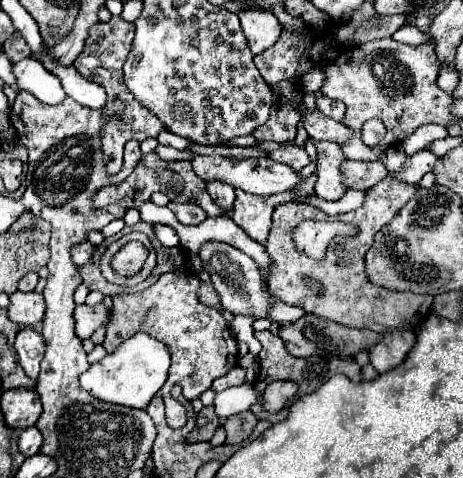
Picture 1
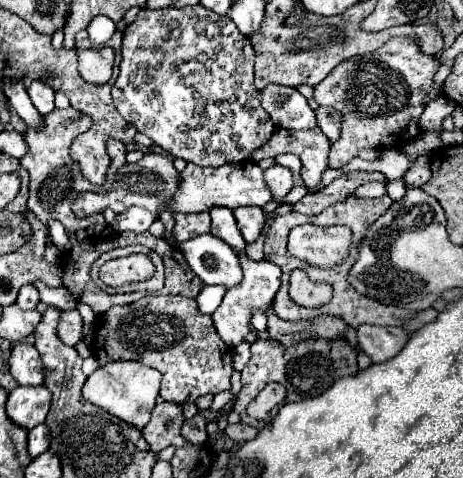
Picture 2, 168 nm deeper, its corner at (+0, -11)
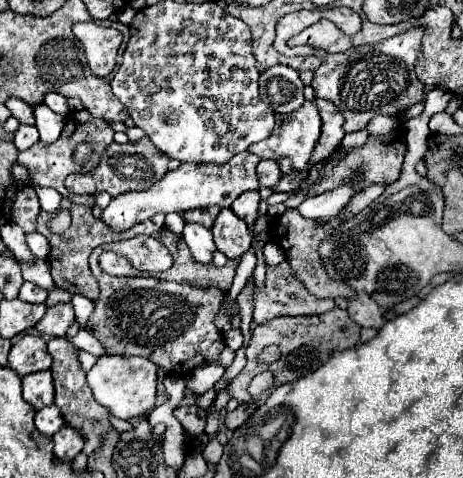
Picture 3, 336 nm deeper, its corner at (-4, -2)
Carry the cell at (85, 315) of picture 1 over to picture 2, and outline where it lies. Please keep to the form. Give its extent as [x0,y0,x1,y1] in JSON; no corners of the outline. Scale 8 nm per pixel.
[59,311,83,345]

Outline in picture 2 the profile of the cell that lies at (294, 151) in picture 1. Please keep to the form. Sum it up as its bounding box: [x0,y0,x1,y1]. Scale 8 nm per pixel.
[265,165,293,201]

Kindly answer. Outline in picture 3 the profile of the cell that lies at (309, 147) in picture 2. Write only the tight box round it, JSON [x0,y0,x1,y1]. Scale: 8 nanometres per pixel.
[249,102,321,172]

